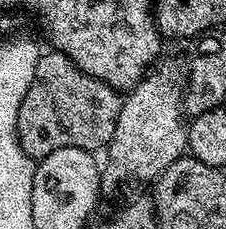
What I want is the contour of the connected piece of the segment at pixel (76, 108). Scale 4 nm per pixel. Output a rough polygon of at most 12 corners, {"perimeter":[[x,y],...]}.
{"perimeter":[[51,48],[19,109],[32,160],[110,143],[120,91]]}

